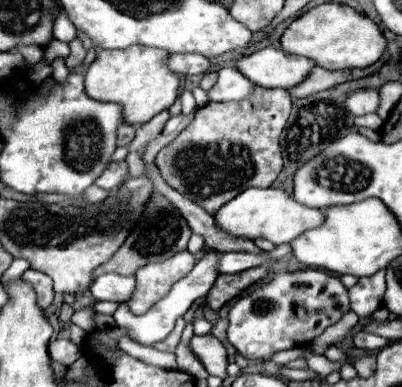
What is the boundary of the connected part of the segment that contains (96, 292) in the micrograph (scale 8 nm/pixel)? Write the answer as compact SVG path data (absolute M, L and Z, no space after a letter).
M102 274L90 286L90 292L96 300L112 300L112 302L126 302L132 292L136 290L134 276L116 276L116 274Z

